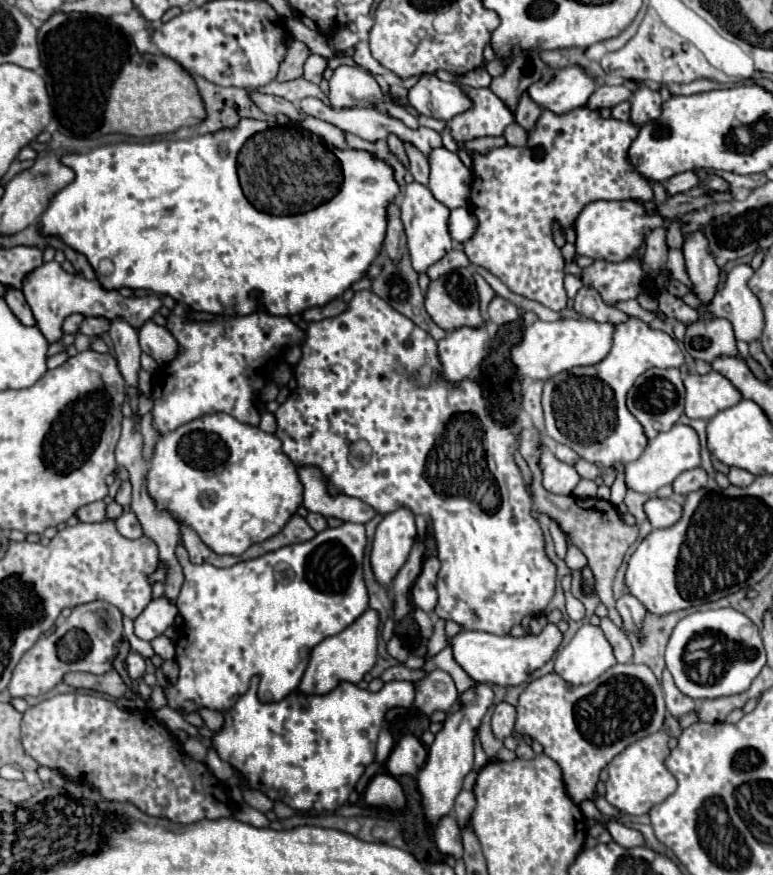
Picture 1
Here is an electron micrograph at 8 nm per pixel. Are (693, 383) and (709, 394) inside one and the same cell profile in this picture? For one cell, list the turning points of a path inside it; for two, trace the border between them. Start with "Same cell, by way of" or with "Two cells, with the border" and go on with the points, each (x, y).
Same cell, by way of (703, 399)

